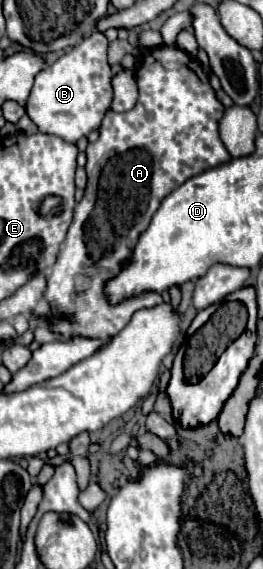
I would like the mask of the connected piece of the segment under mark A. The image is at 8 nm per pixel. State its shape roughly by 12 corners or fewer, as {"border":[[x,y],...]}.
{"border":[[176,45],[88,143],[88,185],[46,287],[50,325],[112,337],[158,293],[110,305],[160,201],[230,161],[224,107]]}

